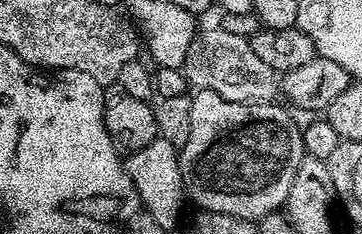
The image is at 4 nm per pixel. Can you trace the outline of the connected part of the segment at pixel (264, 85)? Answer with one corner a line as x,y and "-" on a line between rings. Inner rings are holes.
221,25
215,26
215,31
199,30
194,36
192,45
182,62
181,72
186,77
187,84
191,88
200,91
220,93
228,101
240,101
241,103
273,103
280,95
280,75
273,71
256,53
252,53
252,45
249,39
235,37
234,34
225,31

